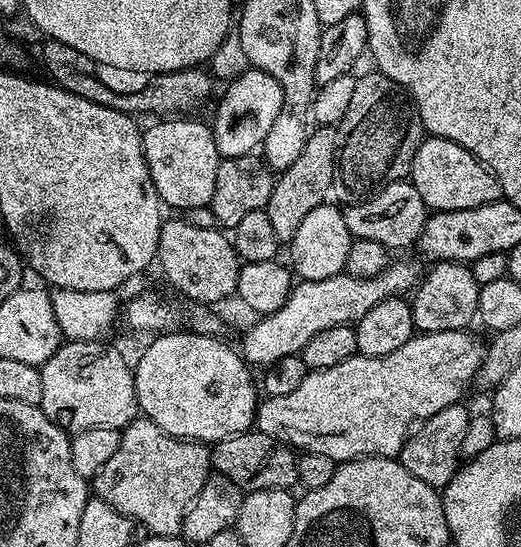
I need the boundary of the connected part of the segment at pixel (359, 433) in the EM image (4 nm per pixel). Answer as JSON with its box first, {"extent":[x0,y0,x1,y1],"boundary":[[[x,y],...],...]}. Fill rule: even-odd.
{"extent":[256,329,486,463],"boundary":[[[469,329],[417,333],[399,351],[391,351],[391,355],[354,355],[336,367],[312,370],[291,395],[265,397],[258,404],[256,432],[271,435],[271,439],[297,451],[327,455],[338,463],[356,461],[358,457],[397,457],[414,426],[443,411],[443,407],[458,404],[469,385],[471,389],[486,348],[486,342],[481,342]]]}

